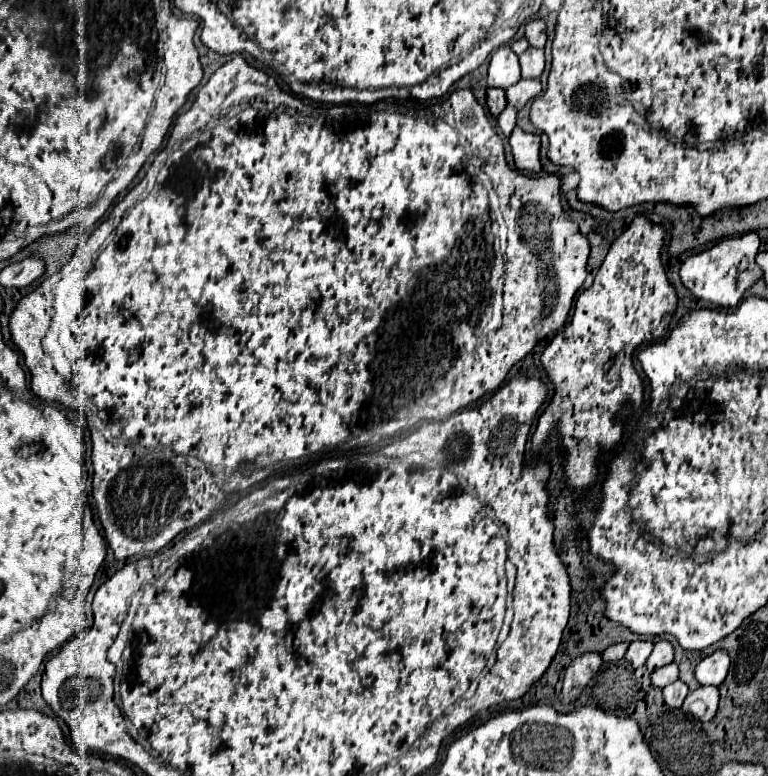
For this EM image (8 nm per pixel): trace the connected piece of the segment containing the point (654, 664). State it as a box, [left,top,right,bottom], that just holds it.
[646,639,674,673]

